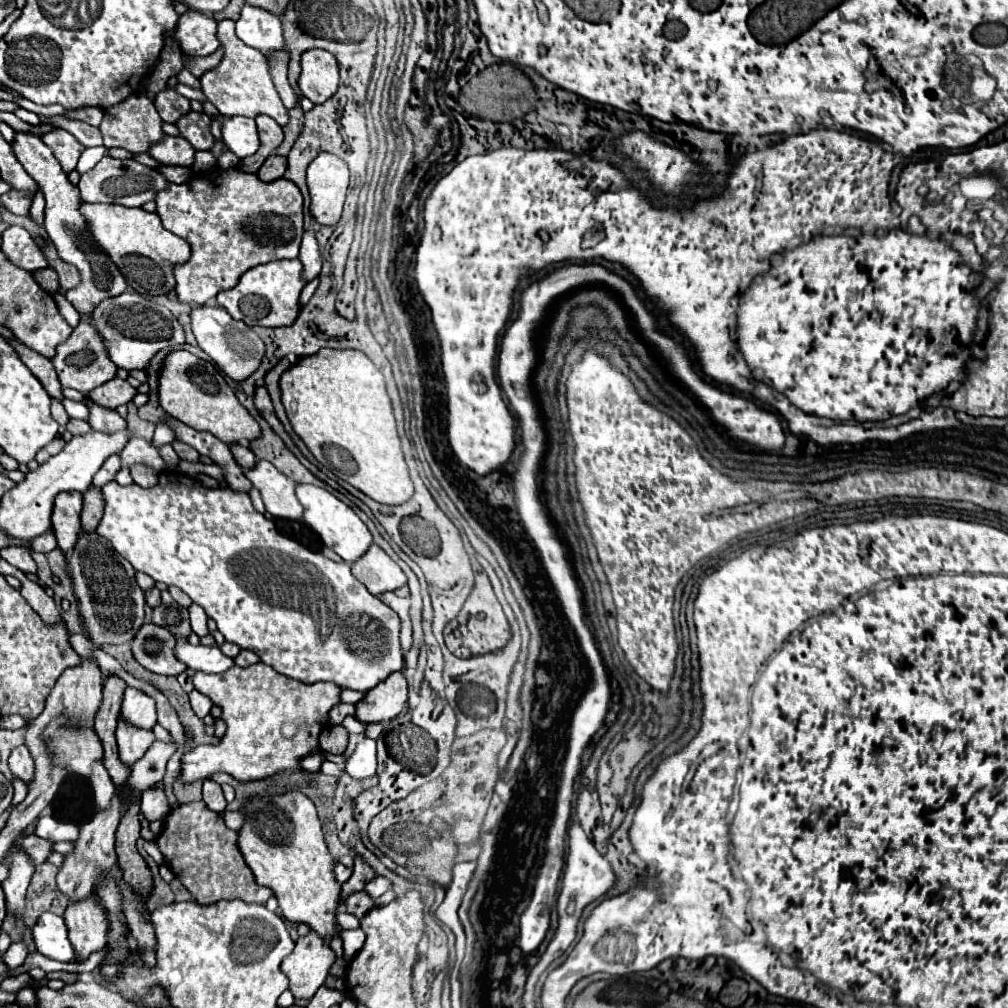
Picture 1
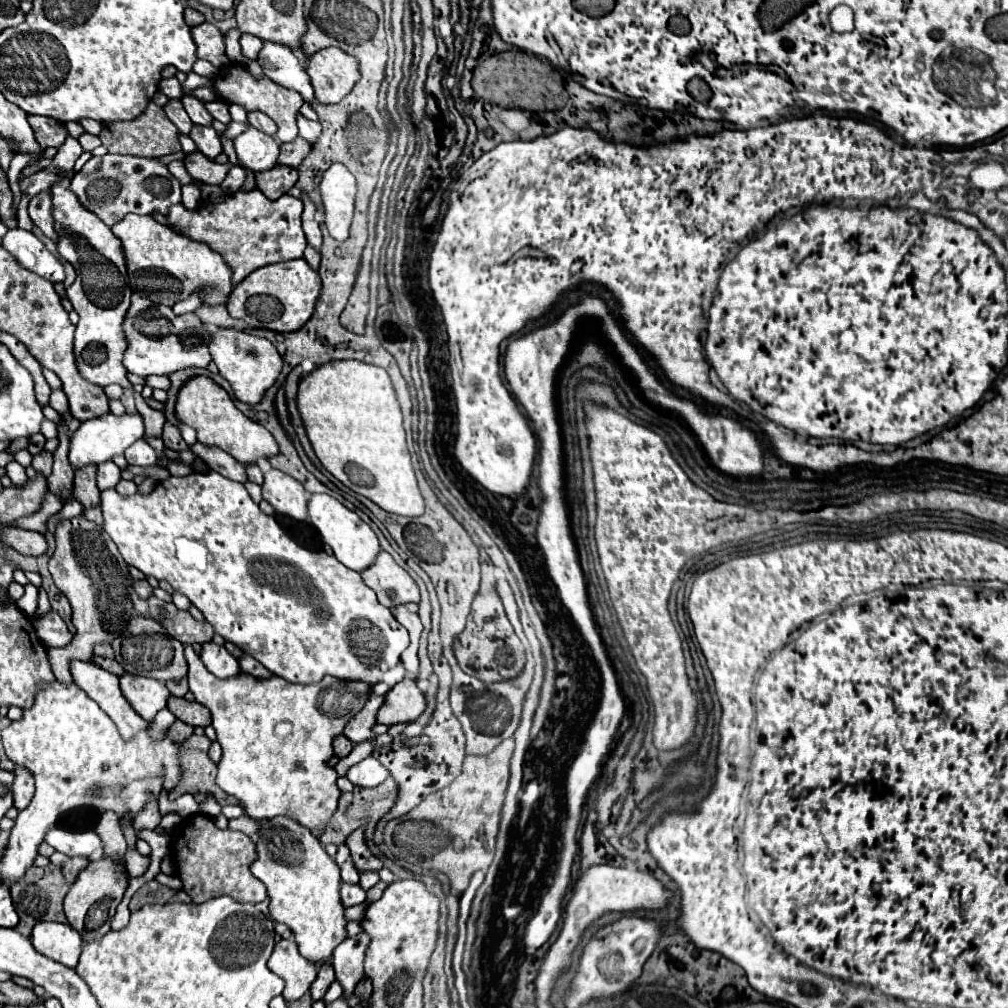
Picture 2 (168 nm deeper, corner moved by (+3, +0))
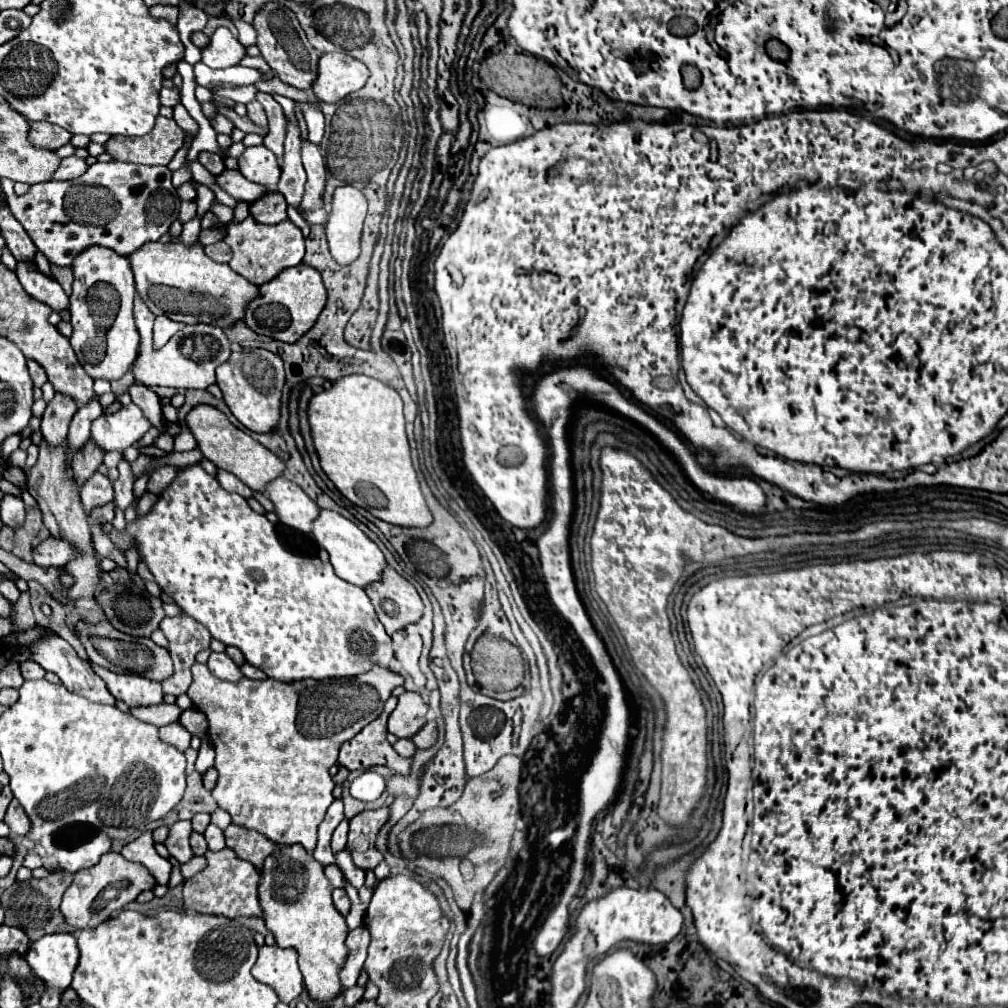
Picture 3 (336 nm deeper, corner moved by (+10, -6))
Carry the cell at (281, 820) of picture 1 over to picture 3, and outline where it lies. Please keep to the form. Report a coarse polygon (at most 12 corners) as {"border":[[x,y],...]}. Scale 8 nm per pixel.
{"border":[[276,845],[258,897],[310,997],[342,991],[346,919],[308,851]]}

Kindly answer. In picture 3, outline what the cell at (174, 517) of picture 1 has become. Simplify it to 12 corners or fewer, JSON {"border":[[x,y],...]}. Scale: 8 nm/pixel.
{"border":[[200,465],[112,529],[284,683],[388,667],[364,589]]}

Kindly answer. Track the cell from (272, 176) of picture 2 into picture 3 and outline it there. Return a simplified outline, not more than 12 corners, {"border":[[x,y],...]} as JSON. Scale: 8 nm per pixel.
{"border":[[272,191],[250,205],[258,223],[286,219],[286,203],[280,191]]}

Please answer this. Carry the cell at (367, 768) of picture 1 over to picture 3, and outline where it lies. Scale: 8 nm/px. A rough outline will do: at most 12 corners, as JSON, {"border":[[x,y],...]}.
{"border":[[364,771],[350,783],[350,795],[374,801],[384,793],[384,777]]}

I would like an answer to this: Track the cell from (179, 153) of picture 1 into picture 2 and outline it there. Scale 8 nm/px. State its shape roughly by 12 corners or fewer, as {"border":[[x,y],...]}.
{"border":[[197,151],[185,167],[197,181],[221,185],[231,163],[215,163]]}

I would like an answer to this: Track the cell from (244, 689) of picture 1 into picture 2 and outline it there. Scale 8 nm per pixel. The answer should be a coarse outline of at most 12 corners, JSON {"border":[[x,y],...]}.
{"border":[[329,675],[219,679],[211,711],[217,785],[247,817],[319,837],[341,795],[333,739],[371,685]]}

